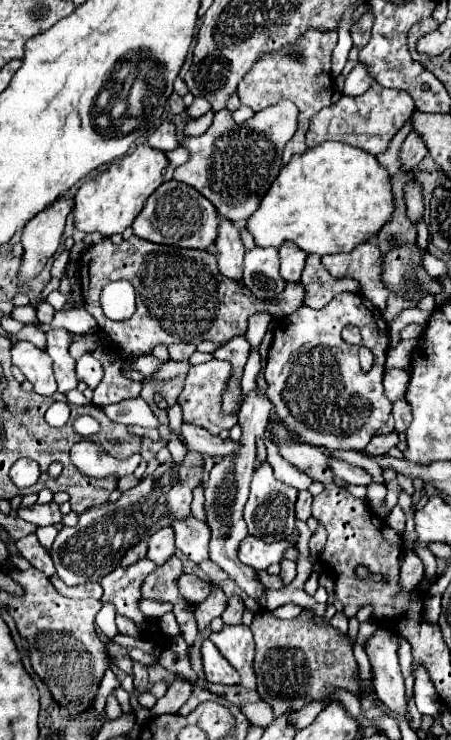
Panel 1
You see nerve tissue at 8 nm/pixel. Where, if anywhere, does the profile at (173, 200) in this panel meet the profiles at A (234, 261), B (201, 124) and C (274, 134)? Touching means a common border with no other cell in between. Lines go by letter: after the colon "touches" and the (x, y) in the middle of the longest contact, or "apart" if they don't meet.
A: touches (217, 233)
B: apart
C: touches (201, 194)

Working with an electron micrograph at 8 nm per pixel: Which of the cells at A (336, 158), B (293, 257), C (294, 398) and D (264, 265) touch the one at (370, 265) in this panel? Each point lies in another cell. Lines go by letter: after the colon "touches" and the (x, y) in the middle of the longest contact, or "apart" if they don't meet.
A: touches (344, 253)
B: apart
C: touches (370, 302)
D: apart

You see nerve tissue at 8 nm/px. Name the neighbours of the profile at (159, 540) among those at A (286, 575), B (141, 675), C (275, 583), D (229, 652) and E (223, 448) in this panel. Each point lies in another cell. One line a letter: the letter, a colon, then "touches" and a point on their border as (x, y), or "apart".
A: apart
B: apart
C: apart
D: apart
E: apart

